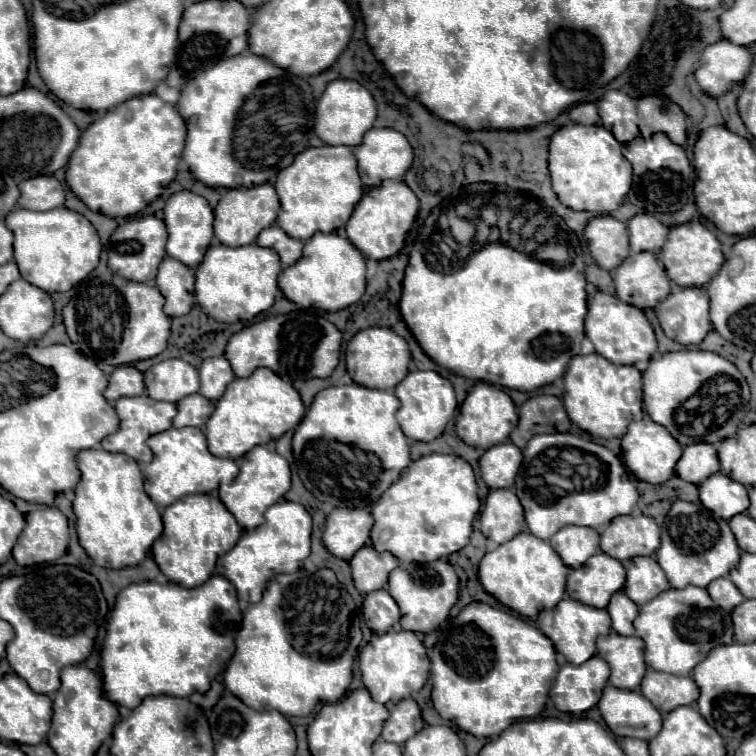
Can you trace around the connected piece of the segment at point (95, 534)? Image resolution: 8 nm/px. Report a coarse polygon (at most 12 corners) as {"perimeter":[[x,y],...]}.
{"perimeter":[[83,450],[75,528],[103,568],[139,564],[161,536],[127,454]]}

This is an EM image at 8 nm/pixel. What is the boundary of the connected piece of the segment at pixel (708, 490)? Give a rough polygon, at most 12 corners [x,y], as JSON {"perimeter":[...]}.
{"perimeter":[[723,476],[699,484],[703,506],[729,520],[749,508],[745,486]]}

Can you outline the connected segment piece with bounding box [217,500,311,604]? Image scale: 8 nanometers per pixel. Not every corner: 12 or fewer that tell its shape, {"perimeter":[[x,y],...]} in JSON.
{"perimeter":[[279,500],[217,560],[243,602],[309,556],[311,516]]}

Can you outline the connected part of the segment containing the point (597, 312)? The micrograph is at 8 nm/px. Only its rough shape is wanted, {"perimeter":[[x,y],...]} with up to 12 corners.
{"perimeter":[[617,296],[589,298],[585,334],[613,364],[657,350],[643,310]]}

